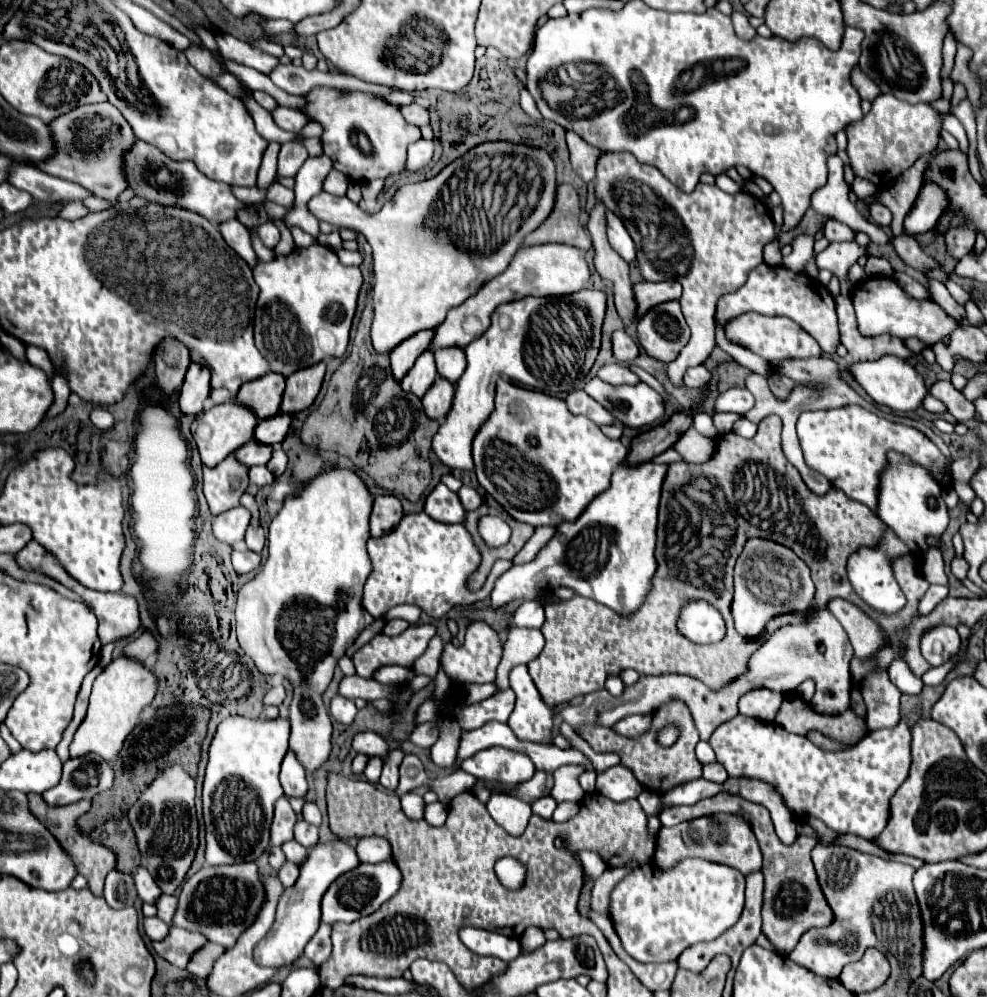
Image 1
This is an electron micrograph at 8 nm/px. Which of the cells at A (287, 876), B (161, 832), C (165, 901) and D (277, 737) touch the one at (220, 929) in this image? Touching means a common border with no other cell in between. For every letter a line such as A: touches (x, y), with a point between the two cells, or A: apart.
A: apart
B: touches (182, 884)
C: touches (176, 909)
D: touches (231, 863)

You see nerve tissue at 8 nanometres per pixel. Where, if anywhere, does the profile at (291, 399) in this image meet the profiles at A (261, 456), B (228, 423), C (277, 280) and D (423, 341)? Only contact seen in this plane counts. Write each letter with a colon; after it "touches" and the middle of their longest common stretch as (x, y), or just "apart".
A: apart
B: apart
C: touches (305, 367)
D: apart

